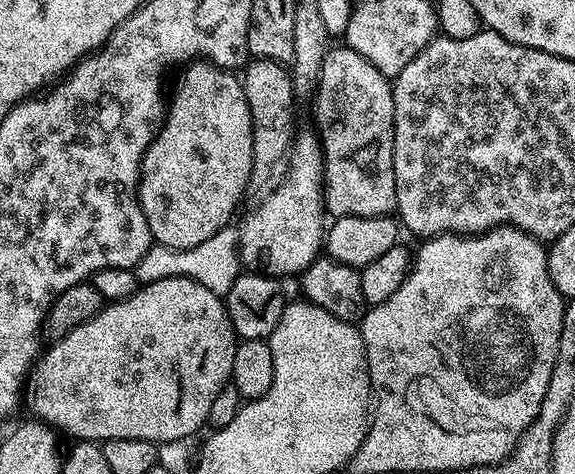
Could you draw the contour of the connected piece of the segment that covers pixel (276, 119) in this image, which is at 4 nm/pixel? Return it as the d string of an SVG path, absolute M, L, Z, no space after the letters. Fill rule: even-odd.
M265 57L249 60L242 72L242 84L246 103L250 103L252 138L254 139L253 162L257 166L272 165L280 156L289 152L294 141L292 133L292 74L287 64L271 61Z

